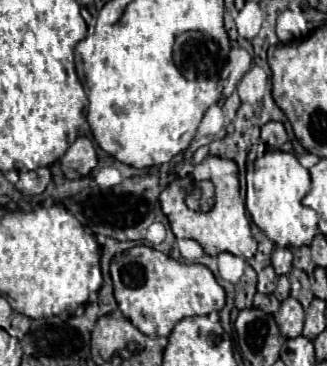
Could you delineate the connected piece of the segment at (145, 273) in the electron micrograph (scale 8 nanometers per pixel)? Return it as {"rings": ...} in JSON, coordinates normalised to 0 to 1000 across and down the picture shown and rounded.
{"rings":[[[416,669],[336,719],[336,751],[349,768],[349,811],[373,861],[453,921],[514,921],[526,893],[587,861],[636,861],[685,839],[685,790],[654,762],[648,740],[606,719],[544,719],[526,702],[446,675]]]}

